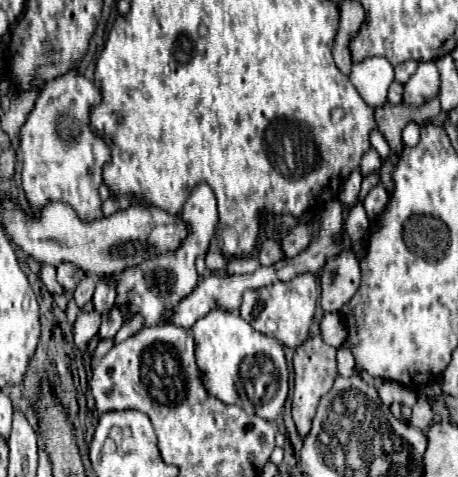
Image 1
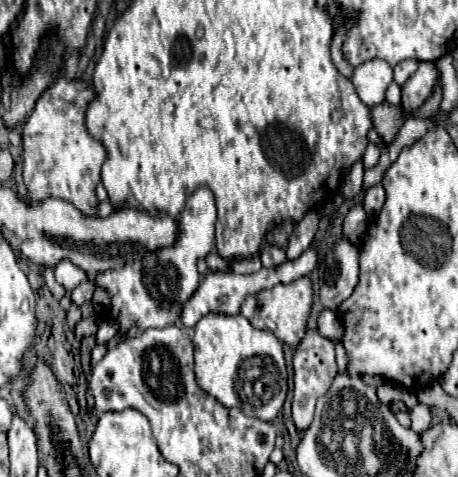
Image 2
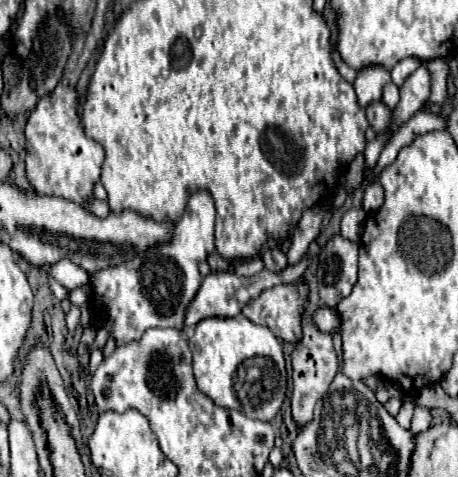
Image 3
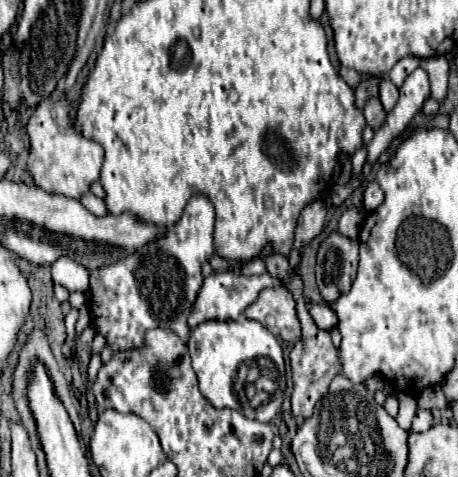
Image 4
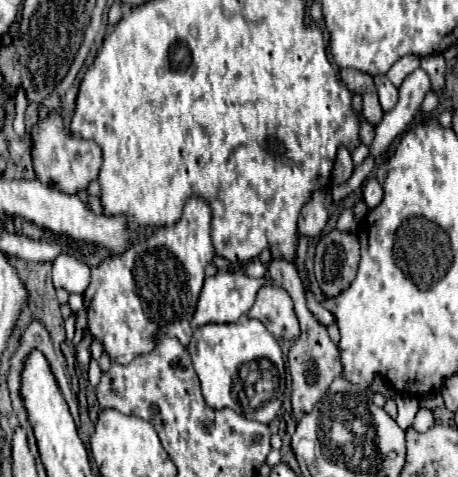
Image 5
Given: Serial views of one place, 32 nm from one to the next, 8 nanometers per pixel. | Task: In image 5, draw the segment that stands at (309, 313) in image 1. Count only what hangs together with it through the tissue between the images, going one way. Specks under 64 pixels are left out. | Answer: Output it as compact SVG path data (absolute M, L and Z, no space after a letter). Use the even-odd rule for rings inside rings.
M280 286L260 288L260 292L256 294L256 302L248 312L248 318L260 320L276 338L296 340L300 334L292 298Z

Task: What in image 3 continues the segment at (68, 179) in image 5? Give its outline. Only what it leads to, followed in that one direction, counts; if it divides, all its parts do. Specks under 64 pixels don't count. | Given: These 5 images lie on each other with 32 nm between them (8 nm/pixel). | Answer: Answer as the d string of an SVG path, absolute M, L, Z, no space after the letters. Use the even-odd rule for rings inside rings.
M58 84L30 112L26 124L26 176L30 186L40 194L62 196L84 204L92 196L94 184L100 180L104 148L96 140L86 138L78 106L76 90Z

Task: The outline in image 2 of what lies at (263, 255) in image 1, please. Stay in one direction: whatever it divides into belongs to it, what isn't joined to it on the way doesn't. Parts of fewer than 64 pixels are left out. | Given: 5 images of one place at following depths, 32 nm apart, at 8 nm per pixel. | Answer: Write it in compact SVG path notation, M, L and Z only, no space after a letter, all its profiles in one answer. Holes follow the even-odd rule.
M264 246L260 250L260 260L266 268L278 268L280 264L286 262L286 252L278 246Z

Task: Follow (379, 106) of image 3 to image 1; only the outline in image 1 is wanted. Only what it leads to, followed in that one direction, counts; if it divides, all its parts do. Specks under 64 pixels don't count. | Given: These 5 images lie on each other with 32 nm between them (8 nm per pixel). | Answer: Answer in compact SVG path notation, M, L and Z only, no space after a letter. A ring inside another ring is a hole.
M436 96L436 100L428 100L428 104L422 104L418 108L412 108L406 104L398 104L398 106L384 104L374 110L374 116L376 116L378 132L382 132L382 136L390 144L390 148L394 148L394 152L400 154L402 152L402 142L400 142L402 128L410 120L428 122L428 120L432 120L430 116L438 116L438 112L440 112L440 100Z

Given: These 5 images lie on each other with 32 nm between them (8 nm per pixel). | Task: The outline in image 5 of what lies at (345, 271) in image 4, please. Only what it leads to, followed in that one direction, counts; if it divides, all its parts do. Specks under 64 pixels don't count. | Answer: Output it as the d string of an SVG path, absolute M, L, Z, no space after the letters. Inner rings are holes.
M330 230L316 244L314 276L326 296L338 296L350 286L360 260L360 242L354 232Z

